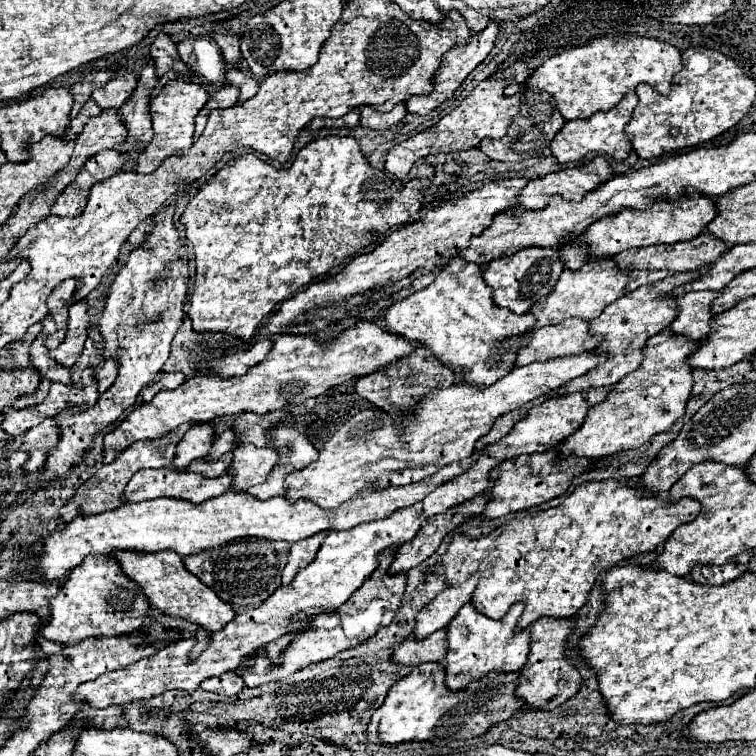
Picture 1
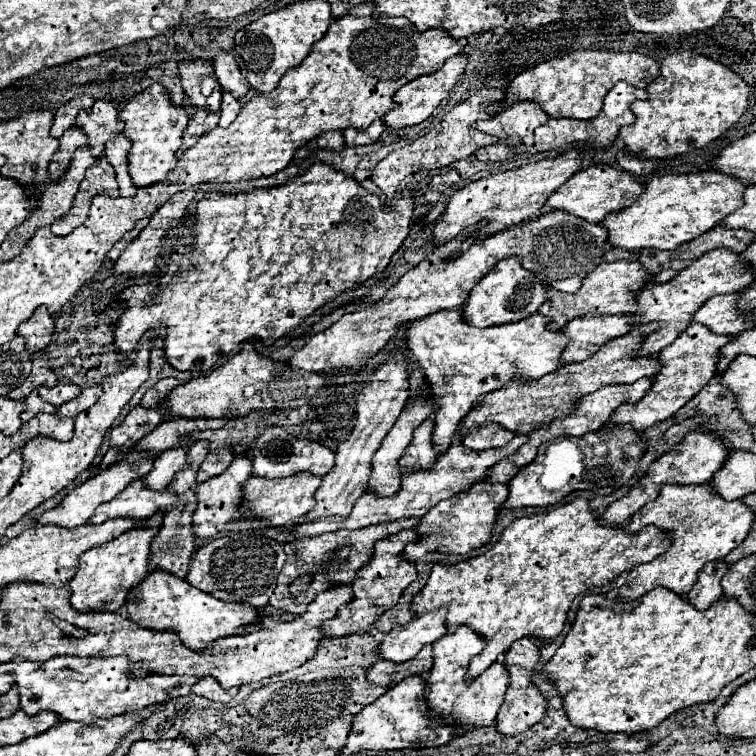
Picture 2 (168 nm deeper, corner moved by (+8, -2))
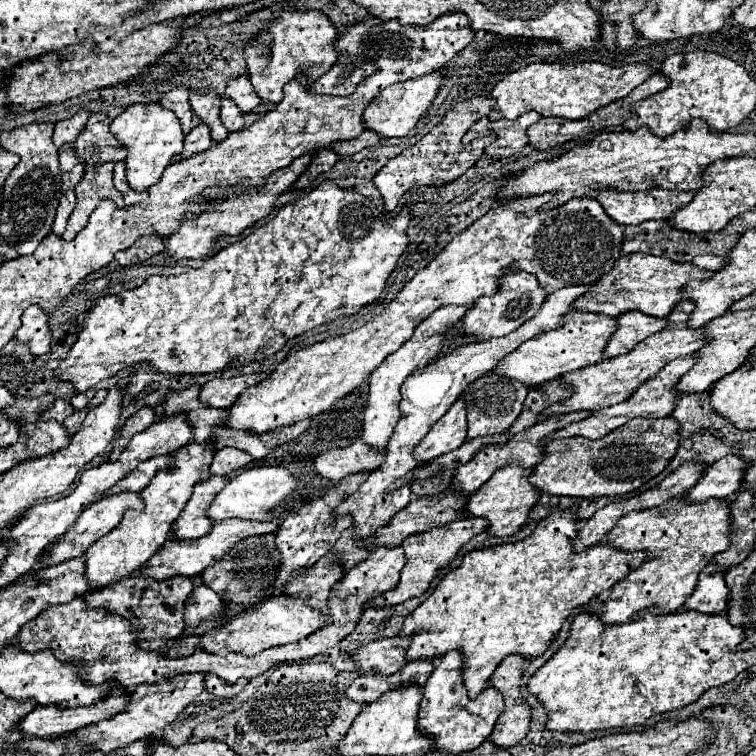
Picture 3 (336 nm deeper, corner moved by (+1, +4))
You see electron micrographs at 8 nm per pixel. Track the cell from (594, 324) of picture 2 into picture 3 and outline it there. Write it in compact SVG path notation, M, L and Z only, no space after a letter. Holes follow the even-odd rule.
M621 314L617 320L619 320L619 328L617 334L611 336L609 346L605 350L607 358L615 358L631 352L639 342L667 328L665 320L645 314Z

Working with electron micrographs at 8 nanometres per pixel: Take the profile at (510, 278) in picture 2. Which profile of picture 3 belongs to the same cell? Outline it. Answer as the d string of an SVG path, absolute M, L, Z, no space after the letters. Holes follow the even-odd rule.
M525 272L505 274L505 278L501 278L501 292L497 292L491 298L487 298L487 296L479 298L475 308L465 314L463 332L467 336L479 338L479 340L507 336L509 332L517 330L521 324L525 324L529 318L533 318L533 314L537 314L545 296L547 296L547 292L539 286L539 282L537 282L537 278L533 278L533 274L525 274Z

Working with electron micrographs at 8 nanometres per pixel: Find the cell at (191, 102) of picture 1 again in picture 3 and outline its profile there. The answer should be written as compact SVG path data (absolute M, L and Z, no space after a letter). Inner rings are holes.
M133 104L125 108L111 122L111 132L129 152L125 160L125 176L135 192L143 192L149 186L157 184L171 158L183 152L181 122L177 122L177 116L173 116L171 110L165 110L161 104Z

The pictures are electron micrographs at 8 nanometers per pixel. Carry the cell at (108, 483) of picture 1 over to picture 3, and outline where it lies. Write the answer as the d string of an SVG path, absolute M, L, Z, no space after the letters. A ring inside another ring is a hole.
M257 372L257 374L249 374L249 376L211 380L201 388L201 402L209 404L213 408L229 408L237 400L241 390L255 386L257 382L261 382L265 378L269 378L269 374Z

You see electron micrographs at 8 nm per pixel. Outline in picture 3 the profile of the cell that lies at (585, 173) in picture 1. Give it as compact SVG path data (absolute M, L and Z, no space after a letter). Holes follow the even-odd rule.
M651 188L643 192L603 190L597 194L597 200L617 224L637 226L647 220L671 218L679 208L687 206L693 196L693 192Z

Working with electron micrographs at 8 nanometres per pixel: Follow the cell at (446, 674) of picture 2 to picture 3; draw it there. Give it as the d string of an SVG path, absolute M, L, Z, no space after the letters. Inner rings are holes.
M449 652L439 660L439 666L423 686L423 700L419 704L417 728L421 734L435 740L431 748L441 754L463 754L475 750L485 742L489 730L493 730L493 722L497 722L497 714L503 710L503 698L497 690L483 690L475 700L467 698L459 670L461 660L463 658L457 652Z

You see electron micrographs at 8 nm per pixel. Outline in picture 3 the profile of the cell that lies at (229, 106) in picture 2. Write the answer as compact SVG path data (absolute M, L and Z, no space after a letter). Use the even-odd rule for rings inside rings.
M229 98L221 100L221 122L227 128L227 132L237 132L243 126L243 114L229 102Z

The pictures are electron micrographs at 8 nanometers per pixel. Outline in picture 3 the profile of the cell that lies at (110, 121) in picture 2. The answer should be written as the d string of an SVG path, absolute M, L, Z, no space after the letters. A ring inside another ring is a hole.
M93 114L87 120L85 130L73 142L73 150L85 166L97 166L101 162L123 162L127 150L109 132L111 120L105 114Z

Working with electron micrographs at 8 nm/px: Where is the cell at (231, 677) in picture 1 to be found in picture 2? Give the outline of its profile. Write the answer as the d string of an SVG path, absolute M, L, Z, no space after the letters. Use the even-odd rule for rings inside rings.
M204 676L204 678L200 678L200 680L194 684L192 692L198 694L198 696L204 696L204 698L208 698L208 700L228 704L228 702L238 694L238 688L234 686L234 688L228 688L228 690L226 690L226 688L222 688L222 686L218 684L216 678Z

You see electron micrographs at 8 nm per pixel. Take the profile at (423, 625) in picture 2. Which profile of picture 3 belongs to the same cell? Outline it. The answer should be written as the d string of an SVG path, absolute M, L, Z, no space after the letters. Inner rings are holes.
M393 636L377 642L359 646L353 658L359 666L359 674L377 672L381 676L391 676L405 666L405 650L409 648L409 638Z

